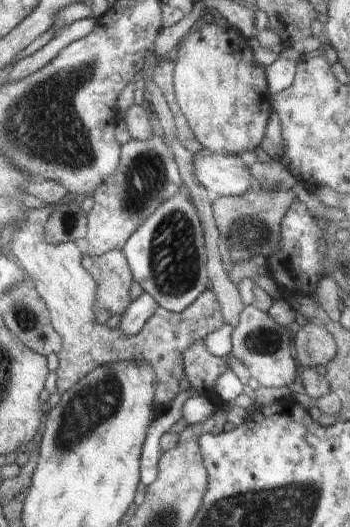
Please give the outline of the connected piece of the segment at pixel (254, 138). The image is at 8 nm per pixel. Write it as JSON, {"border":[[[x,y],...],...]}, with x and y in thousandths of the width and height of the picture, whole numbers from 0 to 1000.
{"border":[[[617,36],[600,44],[589,42],[586,47],[574,47],[569,55],[551,55],[551,59],[537,61],[529,66],[526,76],[509,85],[509,110],[497,116],[494,165],[497,178],[503,180],[503,194],[509,195],[517,214],[529,220],[551,256],[563,262],[563,268],[574,271],[580,285],[589,288],[654,292],[686,298],[689,290],[700,290],[700,287],[726,287],[737,281],[746,268],[751,268],[763,241],[763,228],[771,214],[780,211],[774,176],[760,152],[760,135],[749,123],[726,114],[723,93],[717,91],[709,74],[671,53],[646,47],[634,38]]]}

